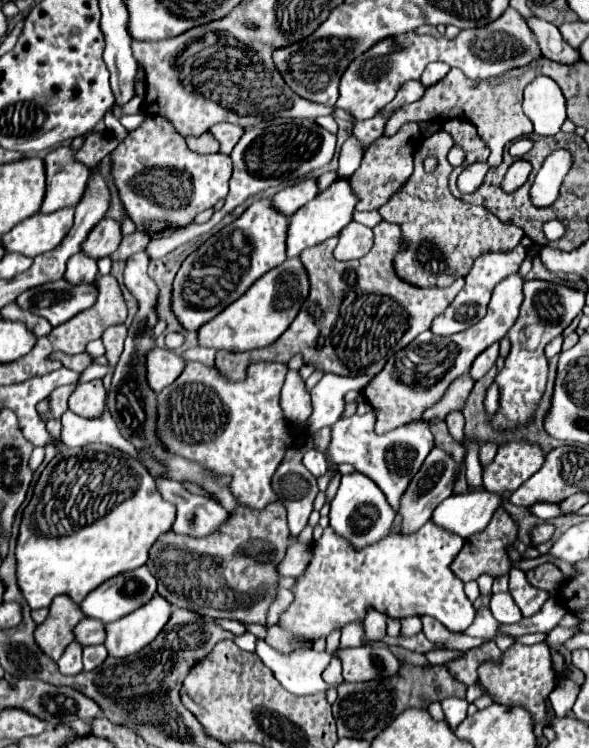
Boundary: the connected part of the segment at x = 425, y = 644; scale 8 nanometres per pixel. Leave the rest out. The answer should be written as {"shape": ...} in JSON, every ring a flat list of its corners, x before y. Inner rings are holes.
{"shape":[[420,632,416,636,410,636,410,638,404,638,404,636,390,637,386,635,381,641,388,645,398,645,408,648,408,650,414,650,414,652,422,652,422,654,434,648,434,644,424,636,424,632]]}

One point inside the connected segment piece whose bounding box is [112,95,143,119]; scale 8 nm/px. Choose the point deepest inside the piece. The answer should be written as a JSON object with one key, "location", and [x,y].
{"location":[134,105]}

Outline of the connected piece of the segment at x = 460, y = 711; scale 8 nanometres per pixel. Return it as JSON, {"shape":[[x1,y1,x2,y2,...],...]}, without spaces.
{"shape":[[444,698,442,700,442,710,444,710,450,730,456,730,458,724,466,718,466,708,468,708,466,700,460,700,460,698]]}

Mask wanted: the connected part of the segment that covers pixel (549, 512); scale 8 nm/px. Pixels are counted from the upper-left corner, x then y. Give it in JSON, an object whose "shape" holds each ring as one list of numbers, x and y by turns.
{"shape":[[536,503,530,507,530,511,543,520,562,516,560,505,558,504]]}

